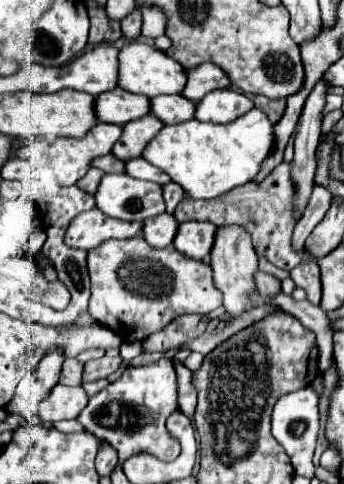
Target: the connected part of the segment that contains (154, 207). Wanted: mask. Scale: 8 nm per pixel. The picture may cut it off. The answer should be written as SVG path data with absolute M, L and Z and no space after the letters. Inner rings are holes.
M106 174L96 192L98 208L120 220L144 220L166 212L162 186L128 174Z

